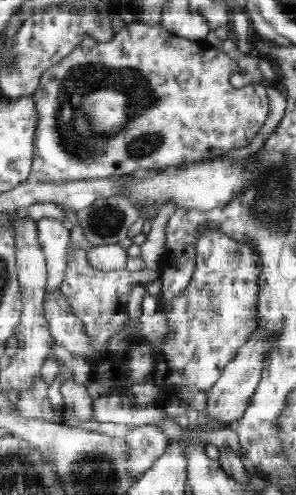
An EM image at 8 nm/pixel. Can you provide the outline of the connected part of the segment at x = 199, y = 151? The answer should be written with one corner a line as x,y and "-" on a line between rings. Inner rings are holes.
139,21
132,22
130,24
126,24
122,28
122,30
113,37
111,41
104,43
97,42
94,39
89,39
88,37
86,37
86,39
84,39
77,48
74,48
74,51
70,52
70,55
64,56
57,64
54,64
52,67
49,67
49,69
41,75
41,80
38,89
36,89
36,91
32,95
33,100
36,103
36,112
38,112
38,124
35,127
33,163
31,165
30,176
32,178
36,177
36,179
38,179
40,182
74,182
79,180
105,178
110,177
111,175
121,176
131,174
133,171
141,169
162,170
166,167
182,166
186,165
186,163
201,162
202,159
205,158
219,157
223,153
226,153
231,149
240,149
241,147
246,147
247,145
250,145
252,141
254,141
254,137
256,137
256,135
259,134
260,129
264,127
264,123
266,123
270,114
270,107
269,99
267,96
267,90
264,86
253,83
248,84
247,86
242,86
240,88
235,87
231,84
234,79
240,79
239,74
240,71
236,61
228,57
228,55
226,55
226,52
223,53
222,51
219,51
218,49
210,46
209,43
205,40
191,41
180,36
176,36
174,33
168,32
168,29
164,29
164,27
162,27
162,24
154,25

